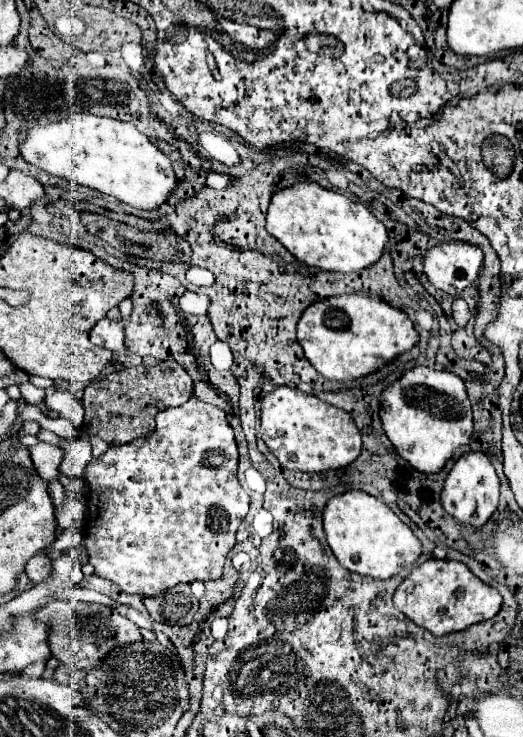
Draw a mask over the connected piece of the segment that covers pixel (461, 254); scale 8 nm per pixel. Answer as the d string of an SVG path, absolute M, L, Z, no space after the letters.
M446 240L424 256L424 272L432 286L452 296L476 282L484 254L478 246L462 240Z

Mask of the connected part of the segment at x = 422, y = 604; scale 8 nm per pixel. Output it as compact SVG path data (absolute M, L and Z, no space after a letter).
M430 558L416 566L394 594L394 606L418 626L430 630L434 636L460 632L470 624L494 618L502 606L502 596L492 586L476 578L464 562Z

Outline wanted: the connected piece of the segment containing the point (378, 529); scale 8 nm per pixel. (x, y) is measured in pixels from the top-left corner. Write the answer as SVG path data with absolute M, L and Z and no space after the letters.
M350 490L330 498L322 518L324 534L334 556L350 572L388 580L402 568L412 566L422 554L422 544L414 532L384 502L366 492Z

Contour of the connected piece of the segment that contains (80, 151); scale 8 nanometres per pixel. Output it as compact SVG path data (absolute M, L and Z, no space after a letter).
M86 112L72 114L66 120L46 126L34 126L20 144L20 154L26 162L54 176L100 190L144 210L162 206L176 186L170 160L132 124L110 116L94 116Z

